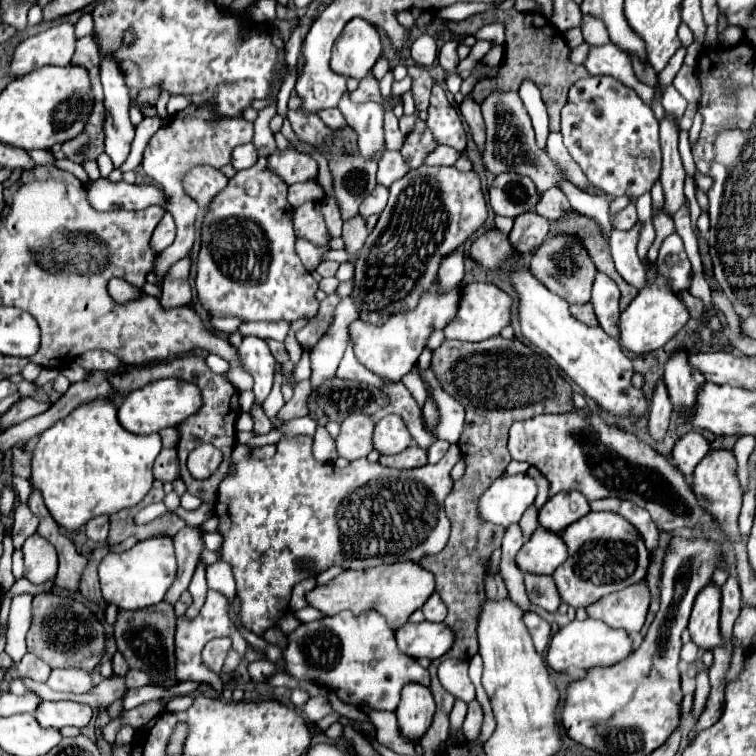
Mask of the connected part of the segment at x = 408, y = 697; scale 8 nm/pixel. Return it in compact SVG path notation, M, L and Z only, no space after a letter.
M410 682L402 688L402 700L396 708L398 728L410 738L422 738L432 724L436 702L428 686Z

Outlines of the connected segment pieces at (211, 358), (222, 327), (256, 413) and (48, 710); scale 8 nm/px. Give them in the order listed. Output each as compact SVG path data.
M208 354L208 358L206 358L206 364L210 366L210 370L214 370L214 372L220 372L220 374L226 374L226 372L230 370L230 364L228 364L224 358L220 358L220 356L214 356L214 354Z
M210 316L210 326L220 330L220 332L236 332L240 324L242 324L242 320L238 320L238 318L214 318L214 316Z
M252 406L250 414L252 414L252 418L254 418L254 430L252 430L254 436L264 436L264 434L268 434L268 432L272 430L272 424L268 422L262 406Z
M60 700L60 702L40 702L36 710L36 718L42 726L64 728L64 726L78 726L84 728L92 720L94 712L88 704Z

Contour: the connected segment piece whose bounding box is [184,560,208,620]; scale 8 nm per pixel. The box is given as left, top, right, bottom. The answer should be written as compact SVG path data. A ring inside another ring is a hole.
M200 560L198 566L196 566L196 570L194 570L190 588L188 588L193 602L192 606L190 606L190 608L186 610L186 614L184 614L186 620L192 620L192 618L198 616L198 612L200 612L200 608L202 608L202 604L204 604L204 598L206 598L206 590L208 590L208 586L206 586L206 564Z

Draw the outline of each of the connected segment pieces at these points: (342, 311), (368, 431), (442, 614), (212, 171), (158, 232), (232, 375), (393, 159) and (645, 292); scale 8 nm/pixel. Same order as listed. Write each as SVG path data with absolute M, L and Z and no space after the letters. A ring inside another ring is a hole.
M348 296L336 306L326 334L316 342L316 346L310 352L312 390L318 390L328 378L332 380L336 376L336 368L348 346L348 324L354 322L356 318L358 318L358 308L354 306L354 302L350 302Z
M354 414L346 418L340 426L340 434L336 438L338 454L346 460L364 458L374 450L374 420L366 418L364 414Z
M436 592L426 600L426 604L422 606L422 612L424 612L426 620L430 620L430 622L444 622L444 618L446 618L446 606Z
M194 166L192 170L186 172L182 184L186 194L192 196L202 210L206 210L210 200L228 184L228 178L216 168Z
M170 212L164 214L164 218L158 222L154 234L152 234L152 240L150 240L150 248L160 254L166 246L170 246L176 238L176 226L174 226L174 218Z
M232 368L226 376L234 382L234 386L236 386L238 390L252 390L252 386L254 386L252 374L246 372L244 368Z
M386 152L386 158L378 162L378 184L390 188L396 180L404 178L410 172L410 166L404 162L400 152Z
M652 284L638 292L638 296L630 302L630 306L620 314L620 346L634 352L644 354L662 348L670 338L674 338L690 320L690 310L684 304L684 298L674 292L668 284Z

